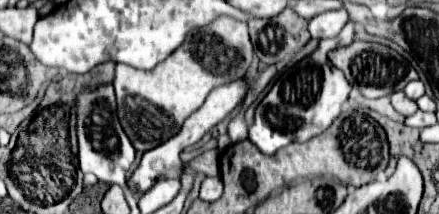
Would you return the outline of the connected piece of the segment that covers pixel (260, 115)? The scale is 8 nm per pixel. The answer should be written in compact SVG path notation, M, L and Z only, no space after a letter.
M336 40L320 42L320 48L310 56L302 58L292 66L292 70L280 72L282 78L274 82L270 92L256 106L254 122L248 126L248 140L260 148L264 154L274 154L276 150L288 146L290 142L306 142L322 134L332 120L342 112L352 86L340 70L328 60L328 50L336 48Z

